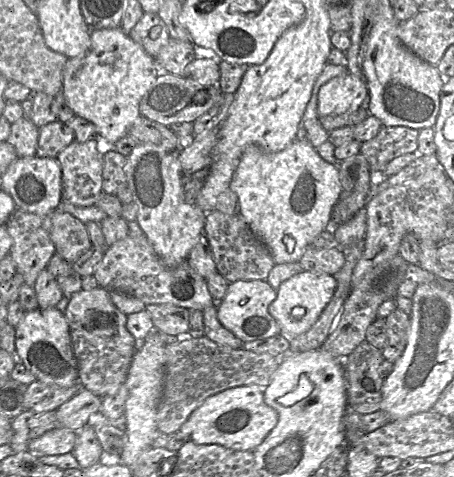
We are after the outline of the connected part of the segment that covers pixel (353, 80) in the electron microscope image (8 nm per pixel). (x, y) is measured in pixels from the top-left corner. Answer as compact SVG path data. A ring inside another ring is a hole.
M348 72L336 76L323 84L318 92L318 115L352 113L361 107L367 108L368 86L364 79Z

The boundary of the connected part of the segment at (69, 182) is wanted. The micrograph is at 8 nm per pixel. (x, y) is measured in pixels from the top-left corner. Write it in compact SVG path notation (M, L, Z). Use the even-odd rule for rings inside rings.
M99 137L86 142L74 140L57 155L62 171L62 201L89 207L96 205L103 191L104 149L107 143Z

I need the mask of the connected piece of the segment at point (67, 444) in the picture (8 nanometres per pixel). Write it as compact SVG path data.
M64 427L53 428L33 439L29 443L28 451L36 457L71 453L76 438L77 434L73 430Z

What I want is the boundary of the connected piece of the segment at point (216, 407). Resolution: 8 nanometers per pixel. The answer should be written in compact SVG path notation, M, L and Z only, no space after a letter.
M257 385L238 386L238 387L226 389L212 396L209 396L197 409L195 409L190 414L190 416L184 422L184 424L181 426L178 432L181 432L182 434L186 434L189 437L189 439L197 445L221 445L229 449L253 451L258 445L260 445L263 442L263 440L273 430L273 428L277 425L279 419L277 411L265 403L264 391L262 388L266 388L266 387L259 387Z

